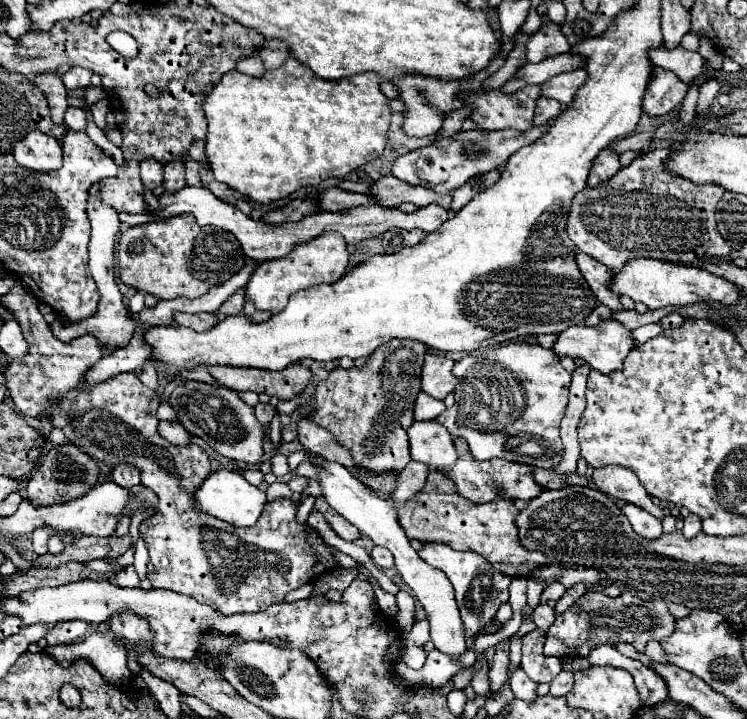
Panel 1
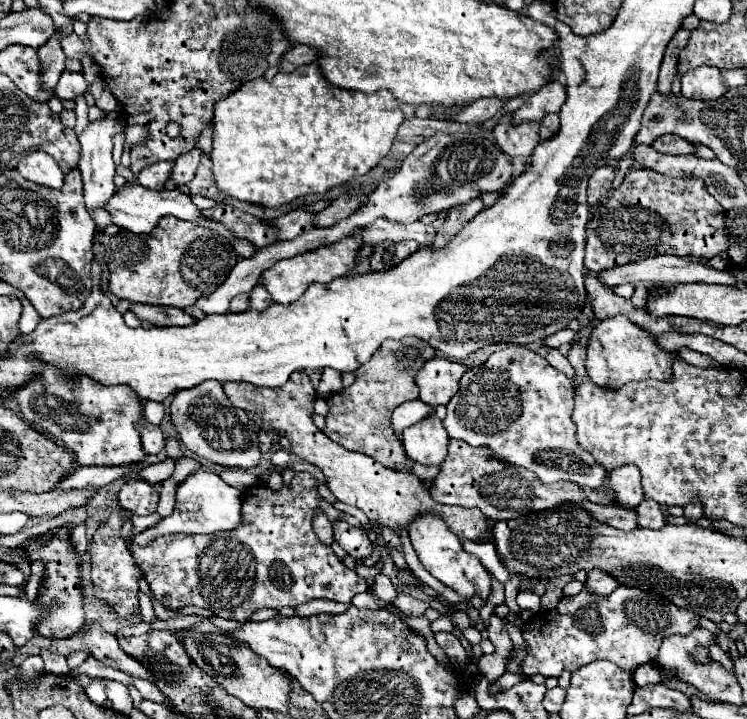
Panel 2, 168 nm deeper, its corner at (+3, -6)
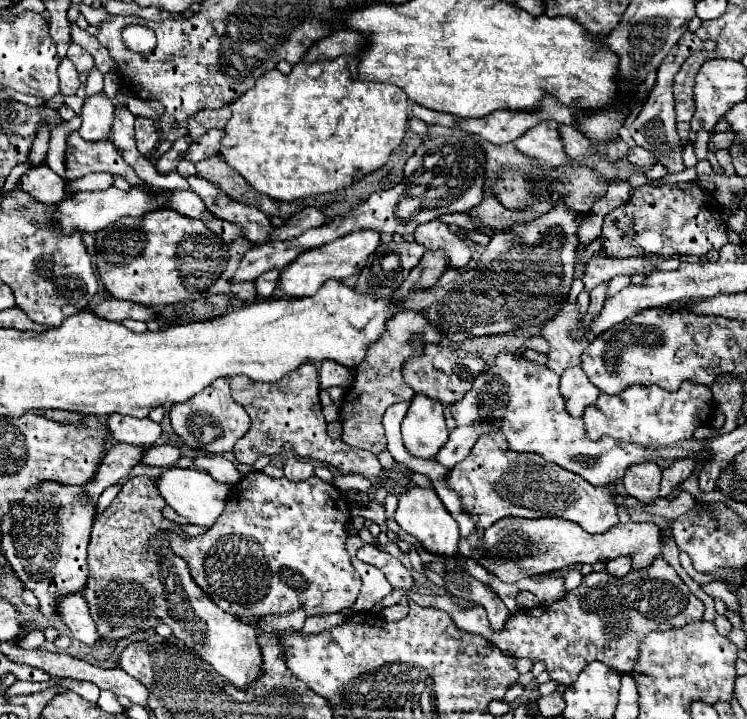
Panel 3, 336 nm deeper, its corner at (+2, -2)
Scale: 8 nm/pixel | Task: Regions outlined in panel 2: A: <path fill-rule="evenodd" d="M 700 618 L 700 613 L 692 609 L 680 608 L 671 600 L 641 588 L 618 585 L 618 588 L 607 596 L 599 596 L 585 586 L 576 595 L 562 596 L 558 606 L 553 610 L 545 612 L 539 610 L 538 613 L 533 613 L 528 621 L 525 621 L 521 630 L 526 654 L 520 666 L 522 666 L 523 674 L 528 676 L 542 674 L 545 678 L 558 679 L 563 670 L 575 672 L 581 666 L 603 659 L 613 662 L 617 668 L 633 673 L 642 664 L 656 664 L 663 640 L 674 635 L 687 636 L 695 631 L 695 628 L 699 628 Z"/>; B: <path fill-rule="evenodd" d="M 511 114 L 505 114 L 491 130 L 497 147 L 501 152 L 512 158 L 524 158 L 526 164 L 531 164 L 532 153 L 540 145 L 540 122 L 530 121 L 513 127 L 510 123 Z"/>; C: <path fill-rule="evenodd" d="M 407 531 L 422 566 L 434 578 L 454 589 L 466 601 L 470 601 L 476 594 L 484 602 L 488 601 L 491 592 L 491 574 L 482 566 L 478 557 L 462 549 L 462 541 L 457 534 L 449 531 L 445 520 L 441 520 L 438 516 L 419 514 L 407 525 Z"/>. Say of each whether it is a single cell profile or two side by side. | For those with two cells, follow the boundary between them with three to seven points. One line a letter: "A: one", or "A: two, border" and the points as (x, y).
A: one
B: one
C: one

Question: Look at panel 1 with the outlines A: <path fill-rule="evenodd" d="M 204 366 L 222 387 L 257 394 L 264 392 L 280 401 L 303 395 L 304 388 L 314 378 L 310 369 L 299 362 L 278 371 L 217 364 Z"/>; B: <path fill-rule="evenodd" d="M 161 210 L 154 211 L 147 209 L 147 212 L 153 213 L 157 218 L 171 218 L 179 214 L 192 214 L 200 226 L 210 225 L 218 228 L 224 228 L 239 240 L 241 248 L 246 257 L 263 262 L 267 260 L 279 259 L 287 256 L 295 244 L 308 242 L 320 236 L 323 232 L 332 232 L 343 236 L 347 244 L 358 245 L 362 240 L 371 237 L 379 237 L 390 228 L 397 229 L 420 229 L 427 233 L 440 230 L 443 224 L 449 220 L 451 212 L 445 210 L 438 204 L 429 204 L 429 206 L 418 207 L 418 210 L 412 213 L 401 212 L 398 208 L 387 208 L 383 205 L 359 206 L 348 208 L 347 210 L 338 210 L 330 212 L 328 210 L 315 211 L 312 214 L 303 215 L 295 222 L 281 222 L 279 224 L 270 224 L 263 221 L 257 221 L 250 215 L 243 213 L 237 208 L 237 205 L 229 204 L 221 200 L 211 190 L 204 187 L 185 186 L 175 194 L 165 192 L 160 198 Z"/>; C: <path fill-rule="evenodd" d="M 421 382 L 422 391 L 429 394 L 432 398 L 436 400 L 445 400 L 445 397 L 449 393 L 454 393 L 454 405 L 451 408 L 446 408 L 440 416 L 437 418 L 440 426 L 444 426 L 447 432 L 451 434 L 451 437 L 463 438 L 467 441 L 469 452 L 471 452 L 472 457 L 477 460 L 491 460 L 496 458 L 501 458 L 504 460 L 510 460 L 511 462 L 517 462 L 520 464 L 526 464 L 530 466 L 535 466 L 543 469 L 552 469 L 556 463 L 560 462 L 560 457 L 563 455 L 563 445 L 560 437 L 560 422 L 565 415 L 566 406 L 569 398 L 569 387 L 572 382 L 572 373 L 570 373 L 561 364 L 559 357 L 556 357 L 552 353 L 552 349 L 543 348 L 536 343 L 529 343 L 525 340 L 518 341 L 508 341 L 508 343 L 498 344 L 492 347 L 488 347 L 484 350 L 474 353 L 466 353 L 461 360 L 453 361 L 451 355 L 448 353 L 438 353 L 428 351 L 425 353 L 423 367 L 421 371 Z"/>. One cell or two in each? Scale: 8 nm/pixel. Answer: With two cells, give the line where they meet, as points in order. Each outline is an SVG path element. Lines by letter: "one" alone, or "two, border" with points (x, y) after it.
A: one
B: one
C: two, border (455, 361), (451, 369), (457, 381), (453, 388), (454, 392)

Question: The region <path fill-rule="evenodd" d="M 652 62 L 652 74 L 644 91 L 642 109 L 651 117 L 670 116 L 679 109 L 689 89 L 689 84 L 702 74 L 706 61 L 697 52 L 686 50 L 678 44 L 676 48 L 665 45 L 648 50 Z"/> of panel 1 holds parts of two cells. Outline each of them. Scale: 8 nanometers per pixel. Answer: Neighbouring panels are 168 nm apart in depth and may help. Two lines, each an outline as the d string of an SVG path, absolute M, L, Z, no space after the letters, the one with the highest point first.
M678 44L676 48L666 48L665 45L648 50L652 65L660 66L674 72L681 81L690 84L702 74L706 61L697 52L686 50Z
M652 65L652 74L644 91L642 109L651 117L670 116L679 109L689 85L674 72Z

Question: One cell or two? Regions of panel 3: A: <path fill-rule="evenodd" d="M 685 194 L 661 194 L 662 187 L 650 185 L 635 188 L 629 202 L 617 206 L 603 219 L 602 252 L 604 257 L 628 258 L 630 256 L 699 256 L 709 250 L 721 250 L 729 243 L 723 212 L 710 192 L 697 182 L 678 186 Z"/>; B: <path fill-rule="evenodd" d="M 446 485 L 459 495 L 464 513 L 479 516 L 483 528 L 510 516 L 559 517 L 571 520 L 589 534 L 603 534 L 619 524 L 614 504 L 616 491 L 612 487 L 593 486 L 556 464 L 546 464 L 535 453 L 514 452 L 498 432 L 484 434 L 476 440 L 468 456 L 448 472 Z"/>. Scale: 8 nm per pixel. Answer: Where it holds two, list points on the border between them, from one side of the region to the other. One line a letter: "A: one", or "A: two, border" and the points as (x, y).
A: one
B: one

